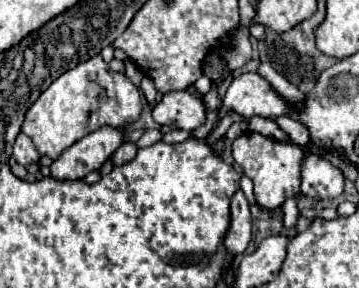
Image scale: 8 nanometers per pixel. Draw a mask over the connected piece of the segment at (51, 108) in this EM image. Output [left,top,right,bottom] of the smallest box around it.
[21,54,143,160]

